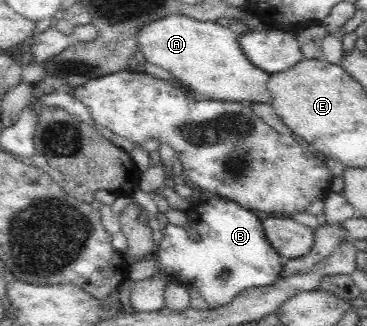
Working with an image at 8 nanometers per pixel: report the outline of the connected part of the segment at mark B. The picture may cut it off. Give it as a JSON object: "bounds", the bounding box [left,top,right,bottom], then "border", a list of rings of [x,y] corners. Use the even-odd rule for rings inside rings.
{"bounds":[153,196,284,308],"border":[[[207,196],[204,201],[190,205],[186,209],[187,224],[185,226],[170,223],[166,218],[166,212],[157,211],[156,220],[159,222],[163,240],[156,247],[153,255],[160,260],[162,272],[180,284],[196,288],[210,308],[219,308],[226,305],[244,289],[264,287],[274,283],[280,278],[280,270],[284,265],[280,261],[278,252],[263,234],[260,214],[248,211],[240,205],[229,199],[226,201],[224,198]],[[186,226],[192,227],[198,233],[198,237],[200,237],[198,241],[190,239]],[[226,268],[230,269],[230,275],[228,275],[228,279],[221,279],[221,271]]]}

